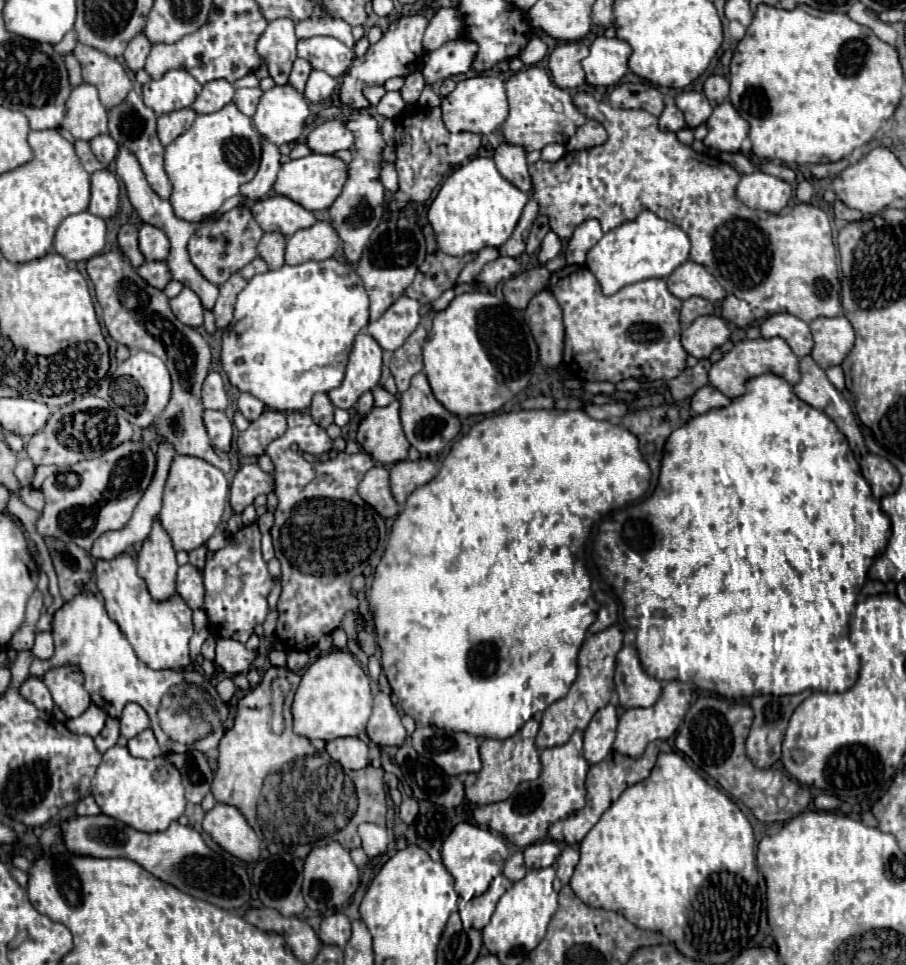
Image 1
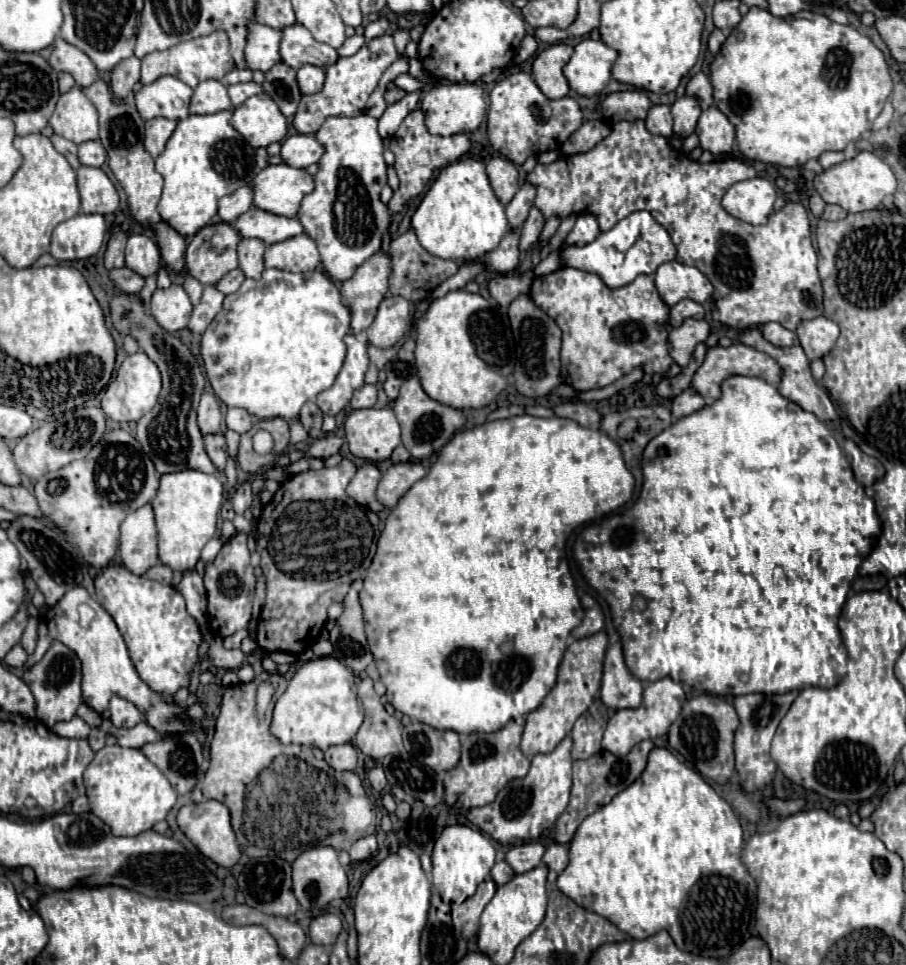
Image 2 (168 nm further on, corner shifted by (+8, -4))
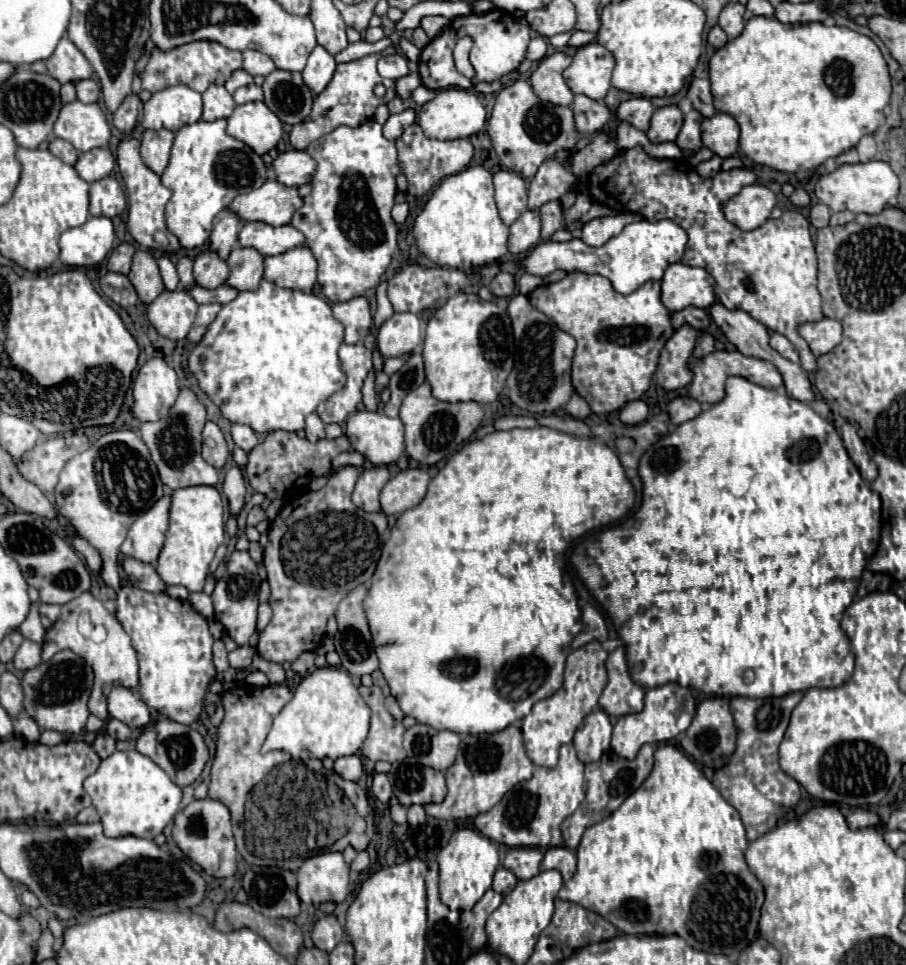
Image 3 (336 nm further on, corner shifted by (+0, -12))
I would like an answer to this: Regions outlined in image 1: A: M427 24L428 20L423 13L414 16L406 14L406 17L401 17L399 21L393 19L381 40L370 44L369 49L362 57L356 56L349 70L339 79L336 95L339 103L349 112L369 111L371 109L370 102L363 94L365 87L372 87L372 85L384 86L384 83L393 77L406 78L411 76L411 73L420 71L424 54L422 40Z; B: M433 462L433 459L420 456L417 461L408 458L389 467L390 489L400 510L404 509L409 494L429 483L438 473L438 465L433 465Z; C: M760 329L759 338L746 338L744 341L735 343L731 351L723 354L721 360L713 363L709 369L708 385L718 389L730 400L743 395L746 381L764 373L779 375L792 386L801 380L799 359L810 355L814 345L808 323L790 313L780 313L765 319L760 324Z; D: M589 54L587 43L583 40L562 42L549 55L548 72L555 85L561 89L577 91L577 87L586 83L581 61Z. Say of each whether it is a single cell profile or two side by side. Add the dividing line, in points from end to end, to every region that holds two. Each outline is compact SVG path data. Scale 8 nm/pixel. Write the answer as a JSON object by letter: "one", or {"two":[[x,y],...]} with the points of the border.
{"A":"one","B":"one","C":{"two":[[761,336],[765,338],[779,336],[799,357]]},"D":"one"}

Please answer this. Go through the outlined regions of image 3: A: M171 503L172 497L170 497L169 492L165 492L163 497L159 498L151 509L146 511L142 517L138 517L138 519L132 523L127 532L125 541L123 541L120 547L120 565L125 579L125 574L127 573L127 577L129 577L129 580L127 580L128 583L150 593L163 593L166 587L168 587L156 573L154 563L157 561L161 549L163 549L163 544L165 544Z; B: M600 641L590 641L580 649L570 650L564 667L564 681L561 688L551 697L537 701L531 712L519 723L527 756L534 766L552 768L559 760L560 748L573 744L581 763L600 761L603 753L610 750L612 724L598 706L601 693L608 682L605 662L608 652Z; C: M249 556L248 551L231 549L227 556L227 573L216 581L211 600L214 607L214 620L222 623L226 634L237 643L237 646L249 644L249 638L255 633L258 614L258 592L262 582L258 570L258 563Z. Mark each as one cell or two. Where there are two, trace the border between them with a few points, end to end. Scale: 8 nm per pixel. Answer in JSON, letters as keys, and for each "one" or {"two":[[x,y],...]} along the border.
{"A":{"two":[[121,557],[128,555],[153,564]]},"B":{"two":[[597,706],[584,717],[574,731],[572,743]]},"C":"one"}

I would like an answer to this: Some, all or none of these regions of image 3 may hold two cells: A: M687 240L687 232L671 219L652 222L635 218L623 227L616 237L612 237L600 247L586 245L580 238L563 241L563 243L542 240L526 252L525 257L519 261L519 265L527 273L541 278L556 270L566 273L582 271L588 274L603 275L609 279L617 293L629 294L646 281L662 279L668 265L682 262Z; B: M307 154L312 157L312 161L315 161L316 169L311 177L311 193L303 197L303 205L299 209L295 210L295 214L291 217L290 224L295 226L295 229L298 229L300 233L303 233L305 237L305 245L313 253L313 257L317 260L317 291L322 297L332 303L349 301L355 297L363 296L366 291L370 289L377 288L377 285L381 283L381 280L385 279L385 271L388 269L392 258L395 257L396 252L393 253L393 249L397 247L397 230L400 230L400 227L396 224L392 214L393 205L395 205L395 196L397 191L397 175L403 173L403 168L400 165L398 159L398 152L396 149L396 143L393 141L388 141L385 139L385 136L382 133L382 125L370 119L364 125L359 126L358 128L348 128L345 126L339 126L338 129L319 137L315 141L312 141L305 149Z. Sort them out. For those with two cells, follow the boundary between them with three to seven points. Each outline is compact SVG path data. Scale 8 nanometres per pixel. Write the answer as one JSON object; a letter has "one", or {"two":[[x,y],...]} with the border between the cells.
{"A":"one","B":"one"}

